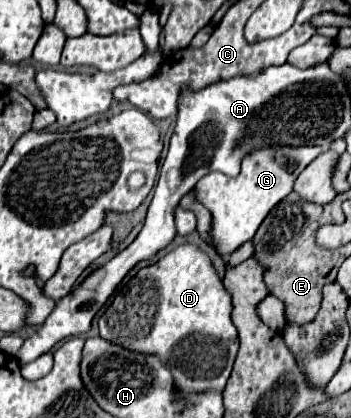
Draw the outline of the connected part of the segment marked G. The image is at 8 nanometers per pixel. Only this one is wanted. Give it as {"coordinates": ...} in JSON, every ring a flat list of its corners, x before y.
{"coordinates":[[264,147,248,153,242,159,242,169,238,177,228,177,222,173,208,173,194,185,194,199,212,211,212,241,220,255,230,255,244,241,252,239,258,225,270,213,270,209,280,203,294,187,294,179,314,161,322,149,318,147]]}

